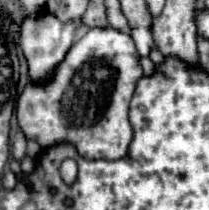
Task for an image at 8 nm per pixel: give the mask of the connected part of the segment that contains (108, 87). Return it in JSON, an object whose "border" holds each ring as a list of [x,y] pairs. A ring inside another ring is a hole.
{"border":[[[90,28],[66,54],[66,60],[58,66],[54,80],[50,84],[28,84],[18,98],[16,116],[18,126],[24,132],[26,140],[40,144],[42,150],[70,142],[76,146],[78,154],[86,160],[118,160],[128,154],[134,130],[128,120],[130,100],[136,90],[138,80],[144,76],[140,66],[140,54],[134,50],[134,40],[116,28]]]}

